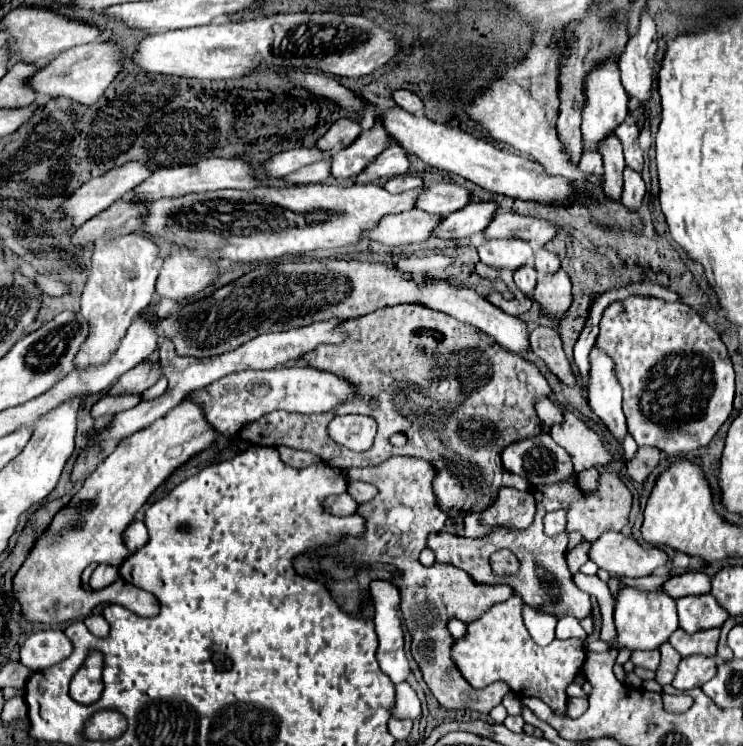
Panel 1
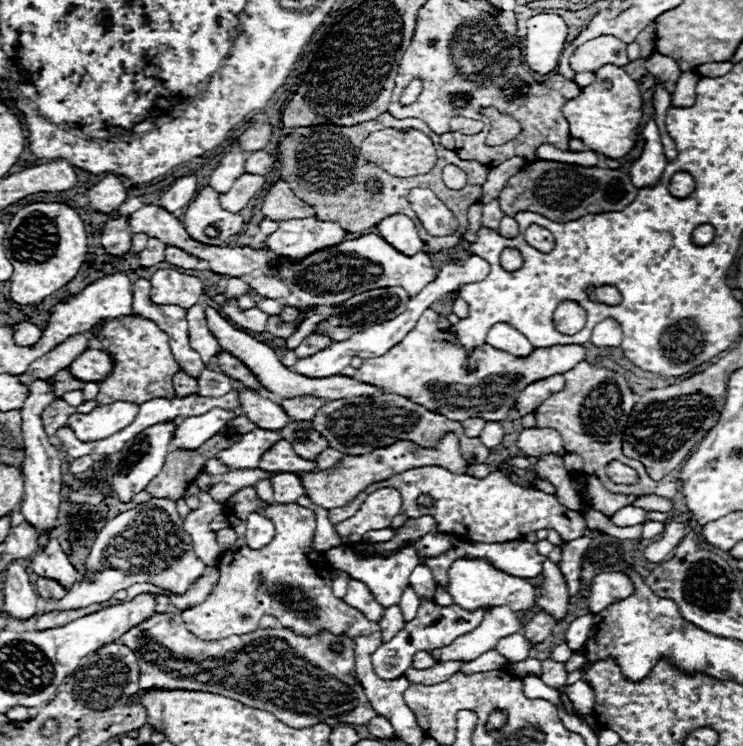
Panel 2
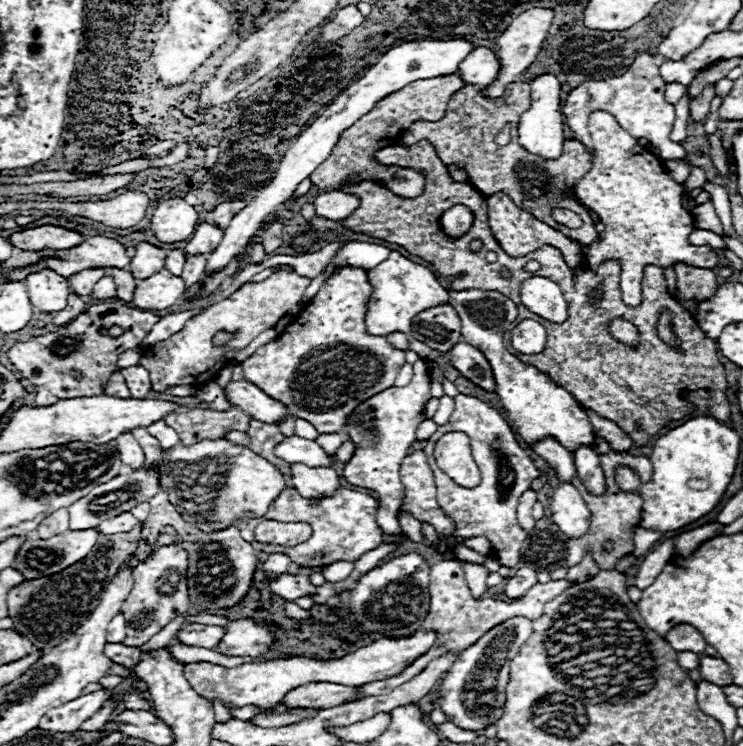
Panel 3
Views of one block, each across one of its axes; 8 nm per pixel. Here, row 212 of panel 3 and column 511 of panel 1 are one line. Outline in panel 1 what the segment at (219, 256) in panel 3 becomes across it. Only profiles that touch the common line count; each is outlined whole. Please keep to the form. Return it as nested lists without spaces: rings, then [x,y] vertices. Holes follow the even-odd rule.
[[[498,238],[498,240],[484,240],[478,246],[480,262],[494,266],[494,268],[510,268],[512,272],[532,260],[532,248],[526,240],[520,238]]]

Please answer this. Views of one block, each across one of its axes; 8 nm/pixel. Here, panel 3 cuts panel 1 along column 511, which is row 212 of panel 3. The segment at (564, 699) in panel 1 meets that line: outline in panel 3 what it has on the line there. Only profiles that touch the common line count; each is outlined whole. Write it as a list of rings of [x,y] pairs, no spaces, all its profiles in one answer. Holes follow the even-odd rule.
[[[610,112],[590,114],[590,134],[596,144],[596,156],[592,158],[592,168],[578,180],[576,196],[598,212],[606,230],[600,234],[596,244],[588,246],[586,260],[592,268],[604,258],[618,258],[622,262],[620,290],[622,300],[630,306],[642,304],[640,280],[646,264],[656,264],[660,268],[684,262],[698,268],[716,268],[718,256],[710,246],[692,246],[688,236],[694,230],[692,214],[682,208],[684,186],[678,184],[670,174],[666,174],[660,160],[656,160],[644,146],[638,144]]]

